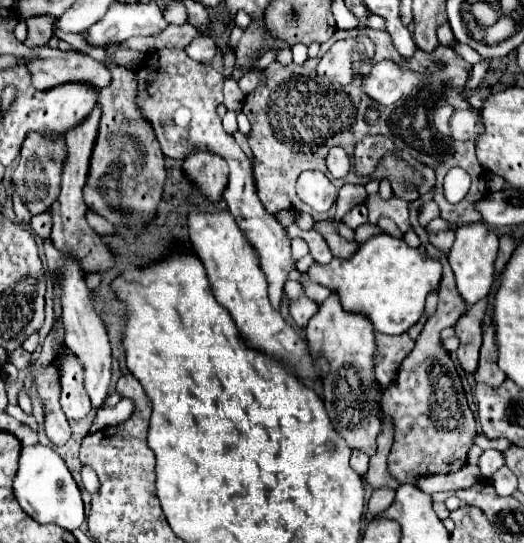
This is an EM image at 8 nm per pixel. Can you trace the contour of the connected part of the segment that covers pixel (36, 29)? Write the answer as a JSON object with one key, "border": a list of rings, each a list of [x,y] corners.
{"border":[[[31,17],[27,19],[27,27],[29,27],[29,35],[25,45],[27,47],[41,47],[47,45],[47,41],[53,37],[53,17]]]}

